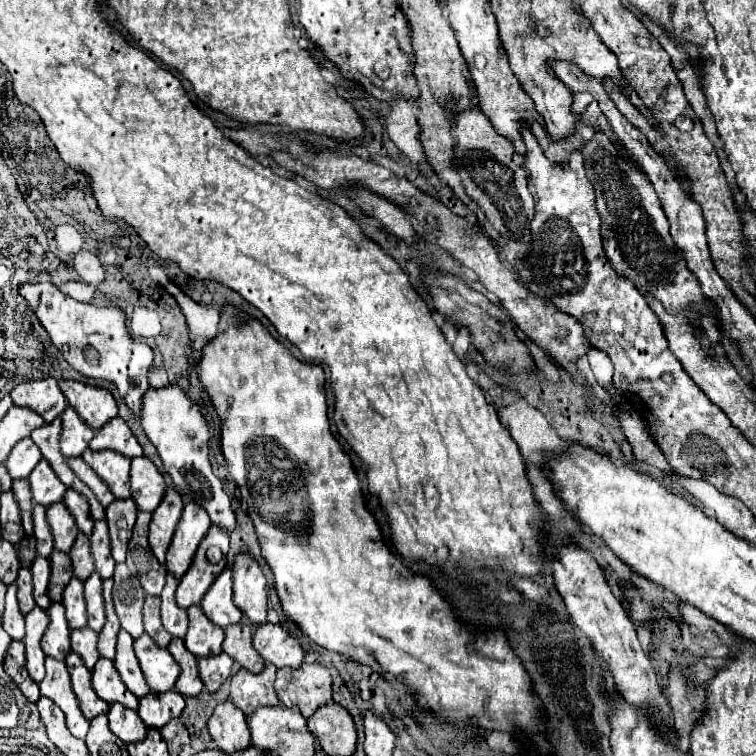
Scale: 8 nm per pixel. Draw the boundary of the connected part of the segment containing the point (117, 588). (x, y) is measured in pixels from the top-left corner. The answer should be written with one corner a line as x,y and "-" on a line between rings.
118,563
116,571
114,571
114,607
116,607
116,615
120,617
120,625
122,629
126,629
134,639
138,639
144,633
144,625
142,625
142,603
144,603
144,589
138,581
138,577
134,577
126,563

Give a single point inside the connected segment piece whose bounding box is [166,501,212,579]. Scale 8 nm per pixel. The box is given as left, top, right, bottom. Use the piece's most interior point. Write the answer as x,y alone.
194,524

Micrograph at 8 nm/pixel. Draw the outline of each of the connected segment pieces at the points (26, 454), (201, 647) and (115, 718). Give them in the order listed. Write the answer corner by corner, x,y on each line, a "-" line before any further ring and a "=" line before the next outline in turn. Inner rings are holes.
26,437
26,439
18,441
14,445
14,449
10,451
6,467
12,475
12,479
28,479
28,475
32,473
32,469
38,465
40,459
42,459
40,449
36,447
36,443
30,437
=
198,605
188,609
188,633
184,637
186,649
194,657
210,657
222,653
222,641
224,641
224,631
214,625
=
112,703
108,711
110,729
124,741
124,743
138,743
142,737
146,737
146,725
142,725
142,719
136,711
126,709
120,703

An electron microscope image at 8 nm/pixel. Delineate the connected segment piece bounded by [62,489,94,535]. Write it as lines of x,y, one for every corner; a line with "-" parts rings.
68,489
68,491
64,493
62,503
68,507
68,511
72,513
72,517
76,519
78,529
80,529
82,533
90,535
92,529
94,529
94,519
90,517
90,505
88,505
88,501
86,501
80,493

